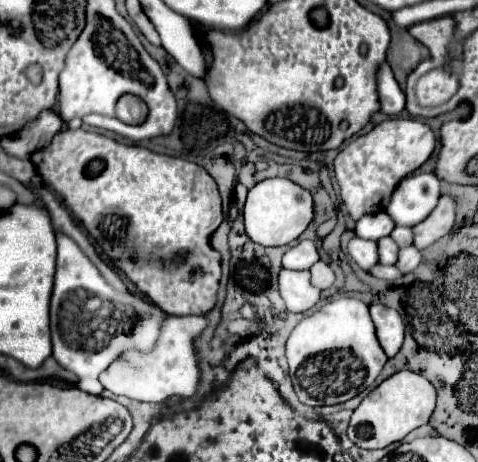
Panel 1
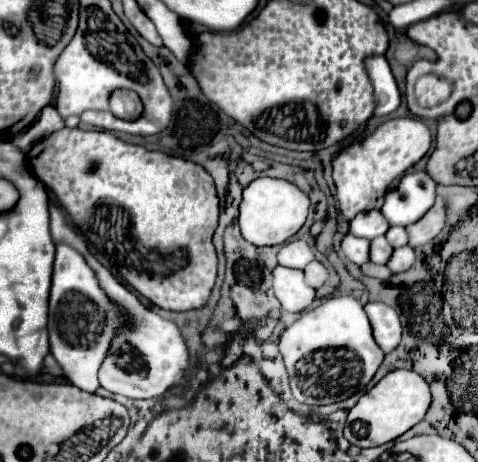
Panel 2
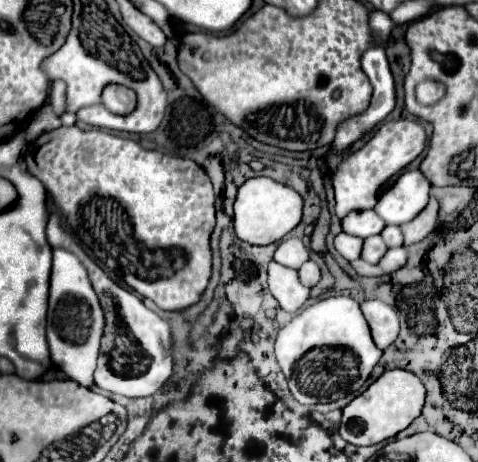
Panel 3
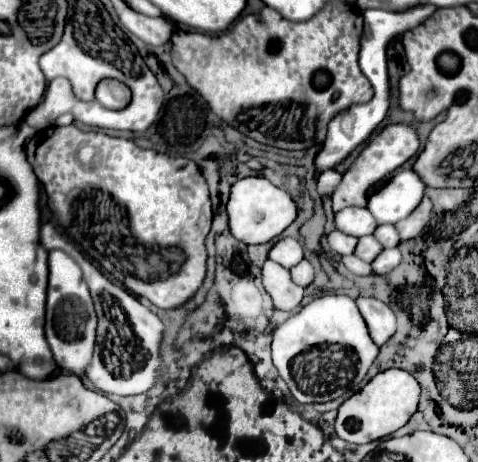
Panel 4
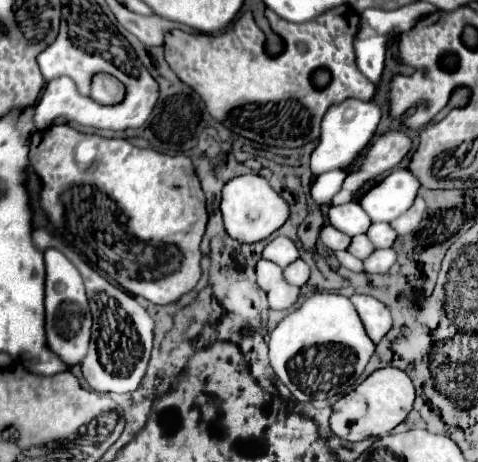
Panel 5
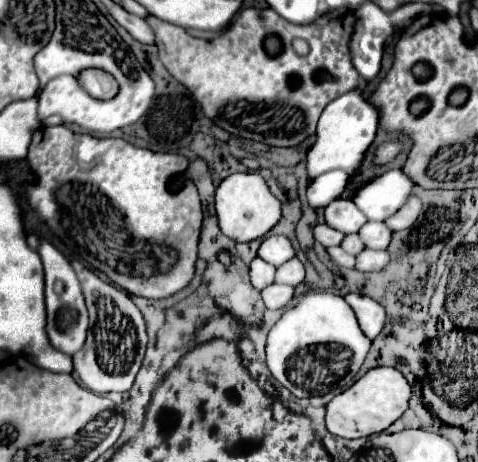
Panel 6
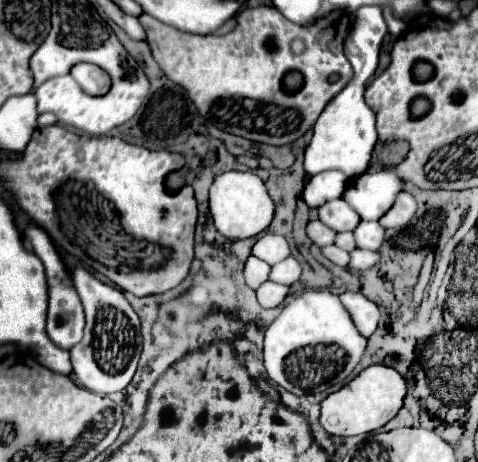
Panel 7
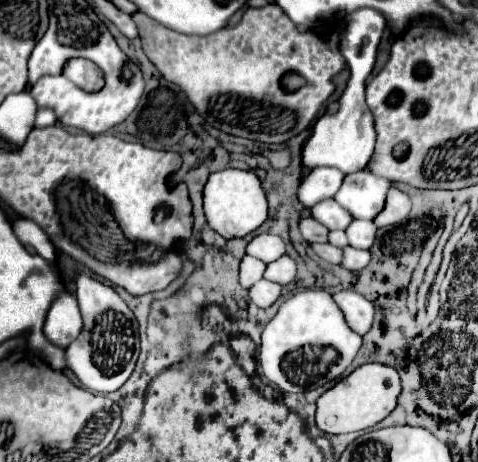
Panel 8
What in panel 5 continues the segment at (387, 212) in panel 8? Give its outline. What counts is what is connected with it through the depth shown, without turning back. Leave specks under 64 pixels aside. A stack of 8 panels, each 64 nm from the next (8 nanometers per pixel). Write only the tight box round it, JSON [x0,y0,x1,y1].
[390,198,426,234]

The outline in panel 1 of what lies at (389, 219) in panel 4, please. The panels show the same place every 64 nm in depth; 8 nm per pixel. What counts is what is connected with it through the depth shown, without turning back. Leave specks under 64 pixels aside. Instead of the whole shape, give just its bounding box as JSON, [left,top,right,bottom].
[386,172,440,226]

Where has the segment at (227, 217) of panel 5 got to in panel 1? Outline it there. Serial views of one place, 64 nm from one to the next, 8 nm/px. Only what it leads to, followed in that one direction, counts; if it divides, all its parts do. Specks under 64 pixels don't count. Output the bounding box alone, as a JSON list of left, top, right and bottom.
[244,178,314,246]

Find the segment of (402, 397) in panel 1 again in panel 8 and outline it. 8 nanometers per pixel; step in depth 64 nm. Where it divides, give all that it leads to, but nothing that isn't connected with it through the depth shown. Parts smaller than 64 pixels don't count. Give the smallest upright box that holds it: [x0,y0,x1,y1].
[316,364,402,434]

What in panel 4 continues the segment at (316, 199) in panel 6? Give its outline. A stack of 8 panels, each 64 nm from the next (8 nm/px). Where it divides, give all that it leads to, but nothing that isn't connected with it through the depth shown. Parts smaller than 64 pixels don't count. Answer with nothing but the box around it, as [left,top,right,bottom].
[318,170,342,196]

